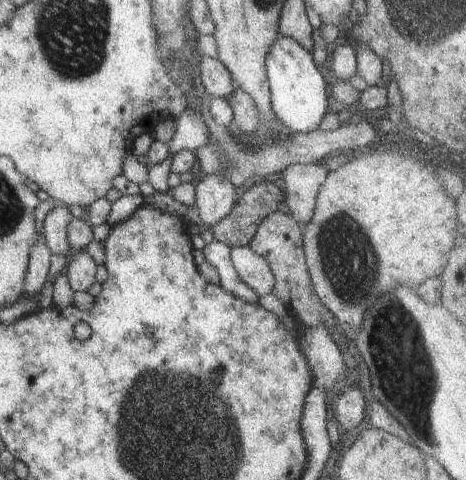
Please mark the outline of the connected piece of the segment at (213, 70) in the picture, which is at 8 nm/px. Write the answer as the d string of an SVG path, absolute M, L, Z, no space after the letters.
M202 55L199 62L198 79L211 97L226 97L234 90L232 74L222 62Z

